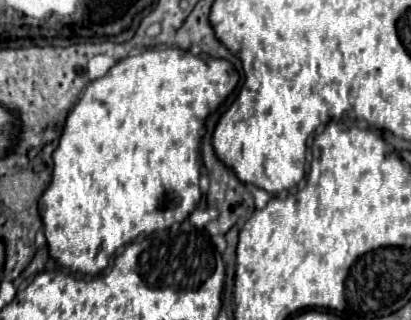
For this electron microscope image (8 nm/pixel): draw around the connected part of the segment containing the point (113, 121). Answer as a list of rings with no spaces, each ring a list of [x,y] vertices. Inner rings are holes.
[[[178,46],[146,50],[114,64],[110,72],[86,86],[72,108],[60,146],[54,152],[52,182],[40,198],[40,212],[50,256],[74,272],[100,274],[118,248],[138,234],[152,234],[186,220],[200,202],[200,144],[206,118],[232,94],[240,76],[232,62],[206,54],[194,56]]]

